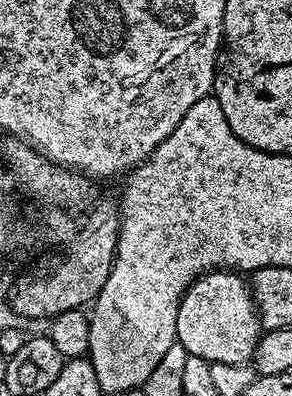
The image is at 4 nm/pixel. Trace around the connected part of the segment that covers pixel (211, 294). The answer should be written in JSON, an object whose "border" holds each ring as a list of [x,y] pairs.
{"border":[[[210,271],[188,287],[178,309],[176,337],[189,355],[204,358],[209,364],[230,362],[247,364],[260,340],[262,328],[252,299],[252,288],[243,274]]]}

